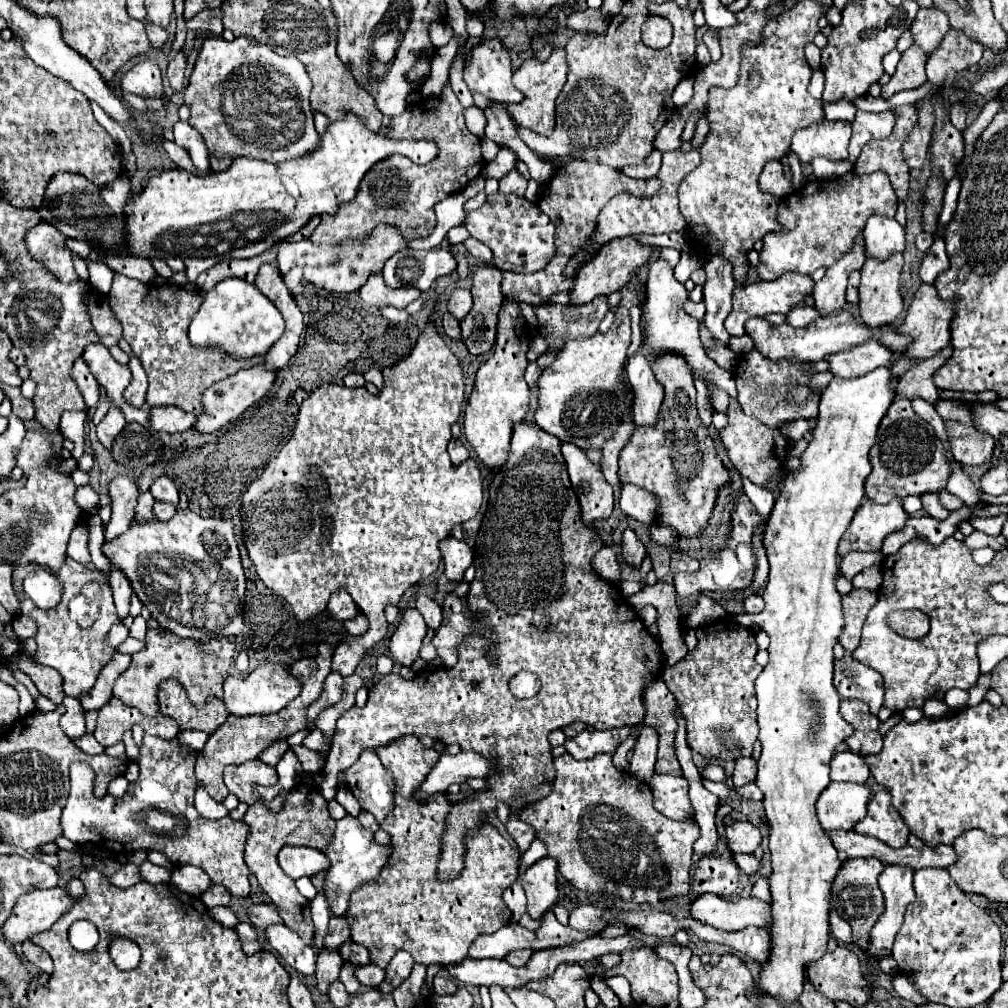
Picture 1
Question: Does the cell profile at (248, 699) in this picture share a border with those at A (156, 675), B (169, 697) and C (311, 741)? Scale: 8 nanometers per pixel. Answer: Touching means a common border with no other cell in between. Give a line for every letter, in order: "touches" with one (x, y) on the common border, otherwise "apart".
A: touches (222, 684)
B: touches (226, 707)
C: apart

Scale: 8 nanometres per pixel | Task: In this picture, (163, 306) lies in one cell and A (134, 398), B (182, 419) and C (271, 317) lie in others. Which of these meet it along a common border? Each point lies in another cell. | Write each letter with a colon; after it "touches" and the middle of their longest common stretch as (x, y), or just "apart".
A: touches (146, 377)
B: touches (175, 406)
C: touches (214, 346)

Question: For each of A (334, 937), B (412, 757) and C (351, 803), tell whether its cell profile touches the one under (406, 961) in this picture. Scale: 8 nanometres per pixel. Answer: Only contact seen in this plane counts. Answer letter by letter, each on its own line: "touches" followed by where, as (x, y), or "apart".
A: apart
B: touches (399, 951)
C: apart

